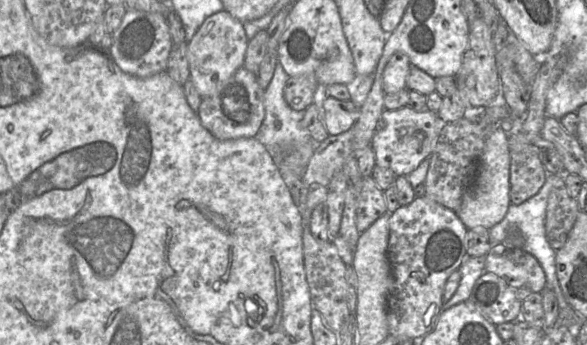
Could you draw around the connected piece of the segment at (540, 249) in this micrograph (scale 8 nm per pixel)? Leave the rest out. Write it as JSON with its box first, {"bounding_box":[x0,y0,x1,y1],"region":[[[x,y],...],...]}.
{"bounding_box":[489,174,571,311],"region":[[[547,174],[545,183],[537,194],[535,194],[522,204],[519,205],[510,204],[507,213],[505,217],[502,219],[502,221],[500,221],[499,223],[497,223],[496,225],[494,225],[492,228],[489,229],[489,238],[491,242],[491,247],[493,245],[502,244],[508,238],[510,232],[515,230],[522,240],[521,248],[524,251],[532,254],[541,264],[546,276],[546,288],[552,290],[555,293],[559,305],[559,311],[562,311],[568,309],[568,307],[571,306],[566,301],[565,296],[560,287],[556,273],[556,263],[555,263],[556,250],[554,250],[550,246],[545,231],[545,218],[548,197],[553,186],[556,183],[556,178],[558,178],[558,176],[563,175]]]}

